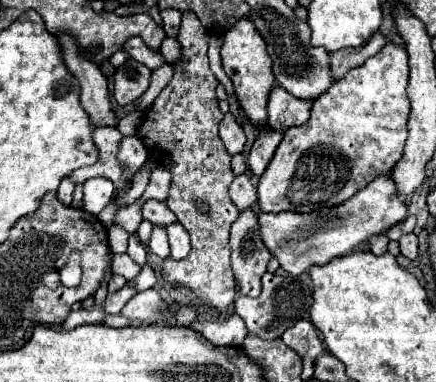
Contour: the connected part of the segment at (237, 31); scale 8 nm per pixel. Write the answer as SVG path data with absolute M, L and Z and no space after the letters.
M239 20L223 38L221 58L223 58L223 70L231 78L235 86L235 96L245 112L245 116L255 124L257 128L267 130L267 100L269 92L273 88L275 76L271 70L271 58L267 54L267 44L263 42L261 34L255 30L251 20Z

